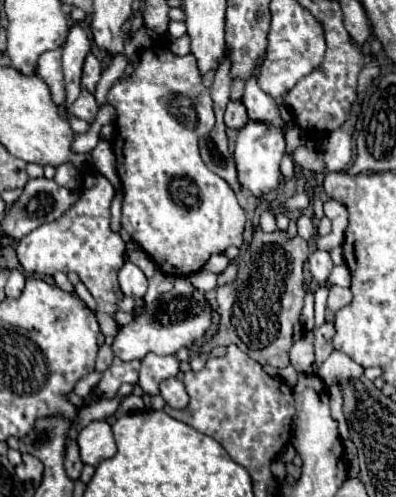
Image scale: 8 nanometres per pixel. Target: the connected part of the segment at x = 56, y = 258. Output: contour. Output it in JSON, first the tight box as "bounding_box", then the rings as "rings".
{"bounding_box":[16,172,126,336],"rings":[[[88,172],[84,176],[86,190],[82,192],[82,198],[58,220],[42,224],[18,240],[16,254],[28,274],[54,276],[56,272],[76,272],[98,302],[96,318],[102,332],[106,336],[116,336],[118,324],[114,322],[112,314],[116,312],[118,300],[124,296],[118,286],[118,270],[126,262],[126,248],[120,234],[110,228],[110,204],[114,200],[112,184],[102,176],[94,178],[94,172]]]}

